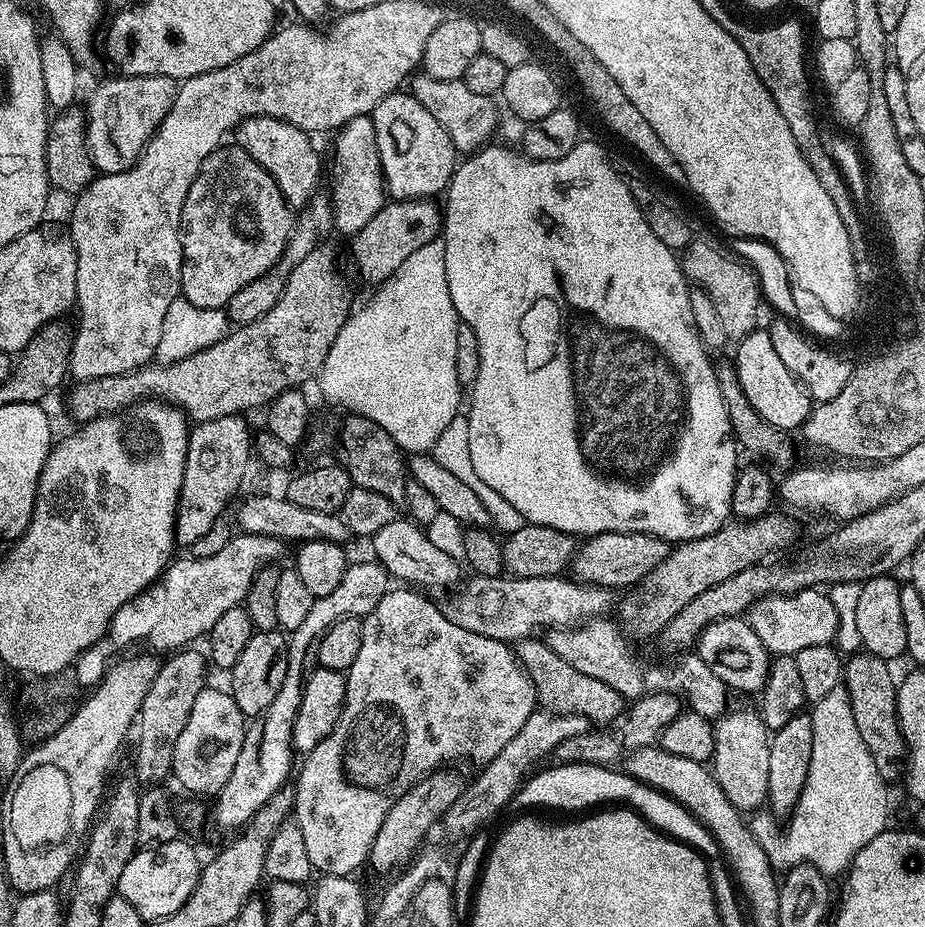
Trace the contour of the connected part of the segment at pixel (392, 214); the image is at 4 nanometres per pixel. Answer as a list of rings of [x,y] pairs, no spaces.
[[[435,199],[426,200],[392,200],[385,203],[382,210],[378,210],[378,214],[374,214],[374,218],[370,218],[370,222],[366,222],[366,226],[362,226],[362,230],[358,230],[358,234],[351,237],[352,244],[352,264],[356,267],[356,272],[371,286],[379,286],[385,280],[391,278],[394,270],[398,270],[398,266],[402,266],[402,262],[406,262],[406,258],[410,258],[410,254],[414,254],[414,250],[419,250],[422,246],[426,246],[426,242],[437,239],[442,232],[442,208]]]

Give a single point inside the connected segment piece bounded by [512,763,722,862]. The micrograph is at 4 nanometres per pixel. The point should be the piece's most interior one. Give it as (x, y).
(568, 787)

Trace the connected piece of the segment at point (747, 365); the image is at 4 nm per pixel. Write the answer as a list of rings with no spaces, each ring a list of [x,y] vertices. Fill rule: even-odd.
[[[757,330],[743,336],[735,348],[734,363],[738,382],[742,386],[742,394],[746,394],[750,401],[750,406],[754,406],[754,410],[758,410],[758,414],[766,422],[770,422],[770,426],[785,430],[803,429],[808,415],[812,413],[814,401],[796,376],[790,374],[790,370],[786,370],[782,358],[778,358],[768,331]]]

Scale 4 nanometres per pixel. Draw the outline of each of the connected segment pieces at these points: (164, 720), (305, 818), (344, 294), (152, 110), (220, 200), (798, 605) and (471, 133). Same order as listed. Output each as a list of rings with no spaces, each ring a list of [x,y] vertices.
[[[188,646],[183,650],[173,651],[169,655],[172,657],[159,665],[159,672],[150,683],[149,692],[138,717],[140,741],[136,744],[136,773],[134,773],[137,781],[164,782],[160,780],[172,776],[174,746],[178,746],[178,738],[186,726],[186,718],[190,718],[190,710],[194,710],[198,694],[206,687],[204,675],[207,674],[209,665],[206,663],[205,653],[195,652],[194,649],[195,647]]]
[[[396,586],[382,598],[382,602],[378,602],[378,606],[374,606],[369,616],[363,617],[362,646],[354,658],[354,666],[350,666],[346,673],[345,702],[338,722],[325,740],[318,742],[314,750],[306,753],[303,757],[304,765],[301,768],[299,765],[295,773],[294,822],[298,830],[302,830],[302,838],[306,841],[306,854],[317,873],[351,877],[355,868],[365,867],[374,838],[378,838],[378,830],[382,827],[382,822],[386,822],[386,814],[390,814],[390,806],[394,806],[398,798],[402,798],[419,780],[423,780],[429,772],[437,771],[441,765],[455,765],[452,764],[455,760],[473,760],[476,766],[489,764],[494,758],[498,758],[498,754],[502,754],[502,746],[506,746],[506,742],[510,742],[510,738],[514,738],[514,734],[518,734],[518,730],[526,726],[526,718],[530,718],[530,714],[537,711],[535,686],[532,685],[517,653],[505,641],[474,634],[474,630],[462,630],[462,626],[455,624],[447,611],[443,607],[439,608],[432,600],[435,599],[429,598],[423,591],[413,590],[408,586]]]
[[[328,246],[315,248],[288,275],[284,292],[278,302],[258,322],[233,327],[227,336],[223,336],[214,346],[192,354],[173,364],[153,362],[145,367],[136,368],[126,374],[114,374],[106,378],[94,378],[77,383],[76,389],[68,396],[68,408],[78,422],[87,422],[97,416],[119,414],[142,400],[153,398],[173,404],[180,409],[189,421],[205,424],[223,416],[248,414],[251,408],[263,409],[271,404],[278,394],[291,388],[300,388],[308,379],[319,377],[320,368],[326,362],[326,354],[330,354],[330,346],[334,346],[334,338],[338,338],[338,330],[348,320],[353,307],[352,296],[348,293],[348,284],[336,265],[336,256]]]
[[[121,76],[104,80],[88,96],[86,127],[88,153],[97,173],[125,172],[136,165],[148,139],[158,130],[162,118],[174,106],[177,81],[165,76]]]
[[[235,146],[217,148],[208,155],[206,162],[202,162],[182,206],[180,245],[184,261],[180,271],[180,291],[183,299],[199,308],[223,309],[242,286],[250,286],[250,282],[265,276],[277,264],[292,233],[293,223],[293,209],[282,198],[282,190],[278,190],[278,184],[270,178],[268,171],[258,166],[246,150]]]
[[[807,588],[795,592],[792,596],[762,596],[753,602],[746,613],[748,625],[762,638],[762,646],[773,656],[796,656],[807,647],[822,647],[831,645],[836,638],[838,630],[838,614],[834,614],[834,604],[830,602],[827,591],[820,588]]]
[[[423,74],[411,77],[410,91],[413,98],[422,102],[422,106],[426,106],[430,114],[434,114],[438,126],[446,130],[457,153],[471,154],[477,148],[485,147],[493,139],[492,131],[496,128],[497,104],[493,97],[474,94],[474,90],[470,90],[463,80],[439,80]]]

